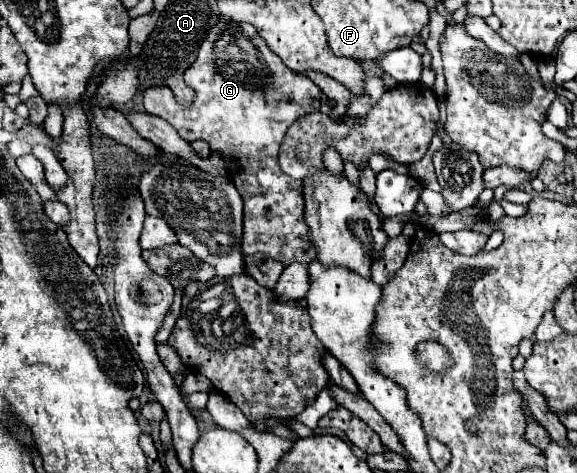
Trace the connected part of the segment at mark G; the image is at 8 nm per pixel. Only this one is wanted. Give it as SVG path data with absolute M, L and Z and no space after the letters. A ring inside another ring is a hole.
M218 20L210 28L206 40L200 44L198 58L186 70L184 80L188 82L188 86L196 90L196 98L190 108L182 110L182 106L176 102L174 94L166 86L148 88L144 92L144 108L148 114L166 118L186 142L206 140L212 150L224 156L230 170L230 178L244 202L244 238L242 238L244 254L264 252L284 266L290 266L292 262L308 264L316 260L316 248L310 242L310 230L304 222L302 182L291 180L291 188L288 188L288 176L278 166L278 150L288 126L292 126L294 120L312 114L314 112L312 104L320 104L322 100L320 88L314 86L312 80L304 78L302 74L288 70L284 62L268 48L264 38L256 34L254 26L230 20Z

